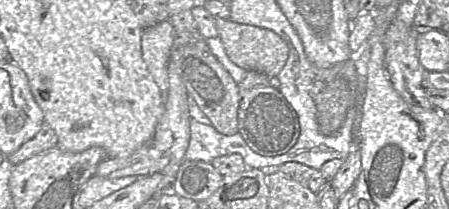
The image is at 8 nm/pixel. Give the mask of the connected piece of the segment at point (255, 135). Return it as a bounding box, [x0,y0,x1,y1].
[238,71,300,157]

